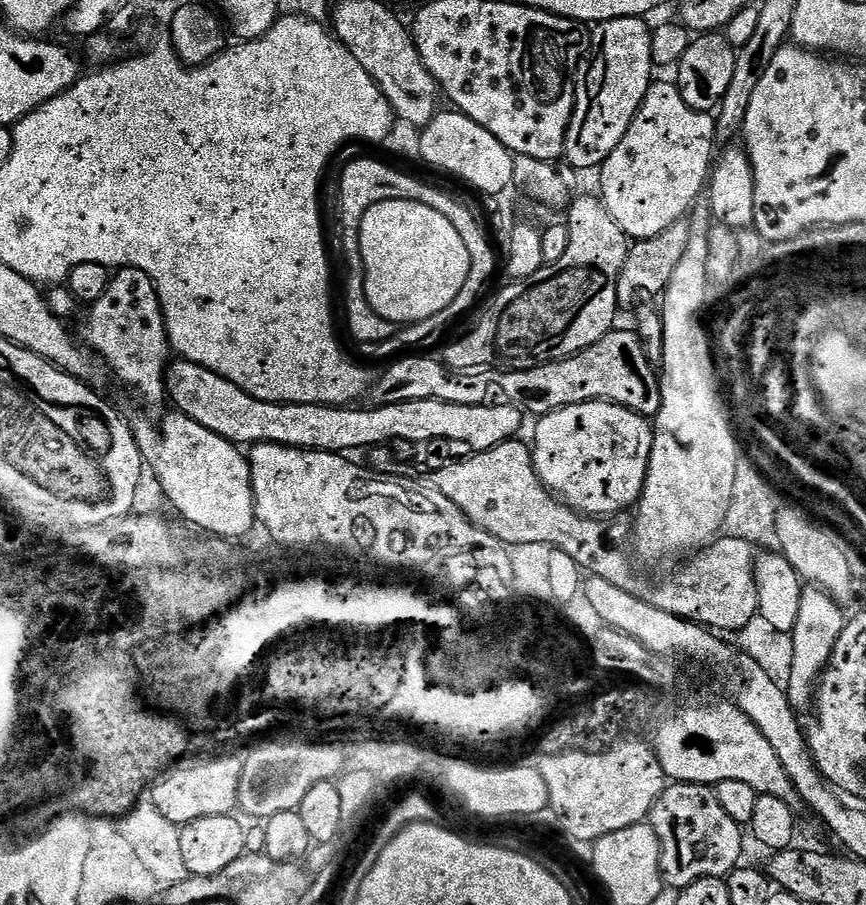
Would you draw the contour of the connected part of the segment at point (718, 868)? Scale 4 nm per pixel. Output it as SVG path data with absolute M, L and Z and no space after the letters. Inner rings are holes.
M672 782L652 807L650 823L660 843L660 873L670 888L685 888L702 878L727 878L741 863L745 829L718 802L715 787Z

